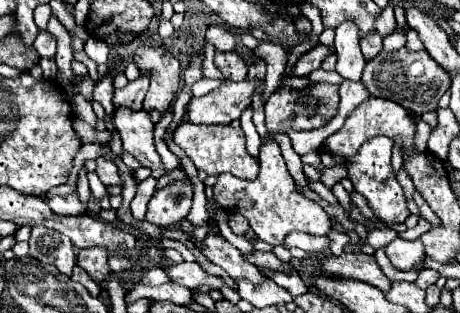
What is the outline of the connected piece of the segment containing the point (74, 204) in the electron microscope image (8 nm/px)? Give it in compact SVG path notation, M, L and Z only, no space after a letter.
M44 194L40 196L42 200L46 200L46 204L50 206L52 212L60 214L60 216L78 216L82 210L82 204L78 200L76 194L68 194L68 196L50 196L46 198Z

